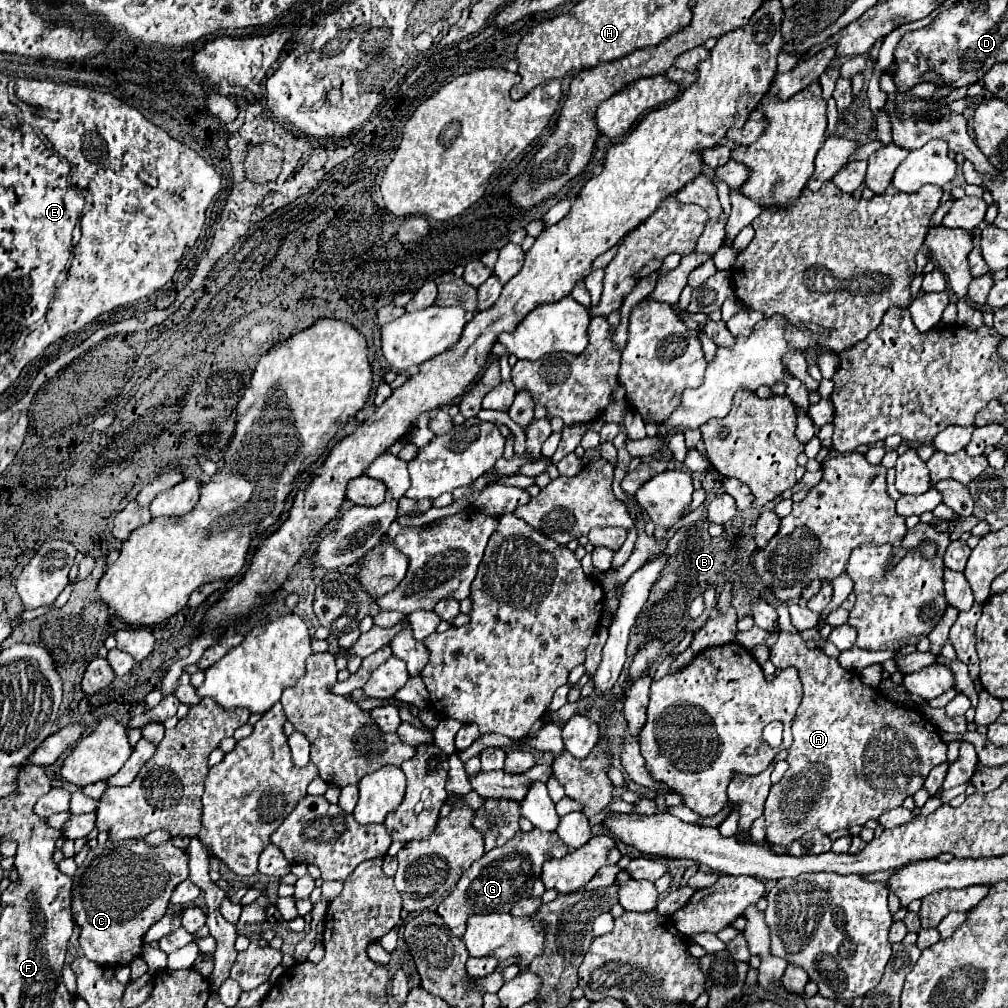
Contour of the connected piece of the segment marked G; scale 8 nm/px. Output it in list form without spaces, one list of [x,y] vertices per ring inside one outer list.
[[[533,828],[531,832],[517,832],[515,838],[511,838],[505,846],[493,848],[461,874],[455,890],[437,906],[437,914],[445,920],[449,930],[461,938],[461,934],[465,934],[465,922],[469,916],[509,912],[513,902],[529,896],[533,882],[541,876],[543,862],[563,858],[567,852],[565,842],[561,842],[555,832],[543,832],[539,828]]]

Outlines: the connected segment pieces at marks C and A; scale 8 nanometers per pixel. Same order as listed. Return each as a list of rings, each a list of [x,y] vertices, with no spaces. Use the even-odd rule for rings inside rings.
[[[143,840],[121,842],[99,852],[93,862],[87,866],[79,884],[71,890],[71,914],[81,928],[81,948],[85,958],[103,964],[105,968],[115,968],[121,964],[133,962],[143,948],[143,934],[165,916],[171,892],[179,882],[189,876],[189,856],[175,848],[171,842],[159,846],[147,846]]]
[[[779,632],[777,642],[771,646],[771,658],[769,658],[769,660],[771,660],[771,662],[775,664],[775,668],[779,668],[779,670],[783,670],[783,668],[795,668],[795,670],[799,672],[799,680],[801,680],[801,684],[803,684],[803,698],[801,698],[801,704],[799,704],[799,708],[797,708],[797,712],[795,712],[795,718],[793,718],[793,722],[791,722],[793,744],[791,744],[789,756],[787,756],[789,770],[785,772],[785,776],[781,778],[781,782],[777,782],[775,786],[771,786],[769,798],[767,798],[767,802],[765,802],[767,840],[769,840],[771,844],[787,846],[789,842],[797,840],[801,834],[811,832],[811,830],[821,830],[821,832],[825,832],[825,834],[831,834],[833,830],[841,830],[841,828],[849,828],[849,826],[863,826],[867,820],[879,818],[881,812],[891,810],[891,808],[899,808],[907,796],[915,796],[915,792],[917,792],[919,788],[923,788],[923,782],[925,782],[927,774],[931,772],[931,768],[935,768],[937,764],[947,762],[947,744],[941,740],[937,728],[933,728],[931,722],[927,722],[917,711],[905,710],[892,704],[886,697],[879,694],[877,688],[865,686],[865,684],[861,682],[859,674],[841,668],[841,664],[839,664],[835,658],[829,658],[823,650],[819,650],[819,648],[809,648],[807,642],[801,638],[799,632],[795,632],[795,634],[791,634],[791,632]],[[889,708],[891,708],[891,720],[885,718],[885,712],[889,712]]]

